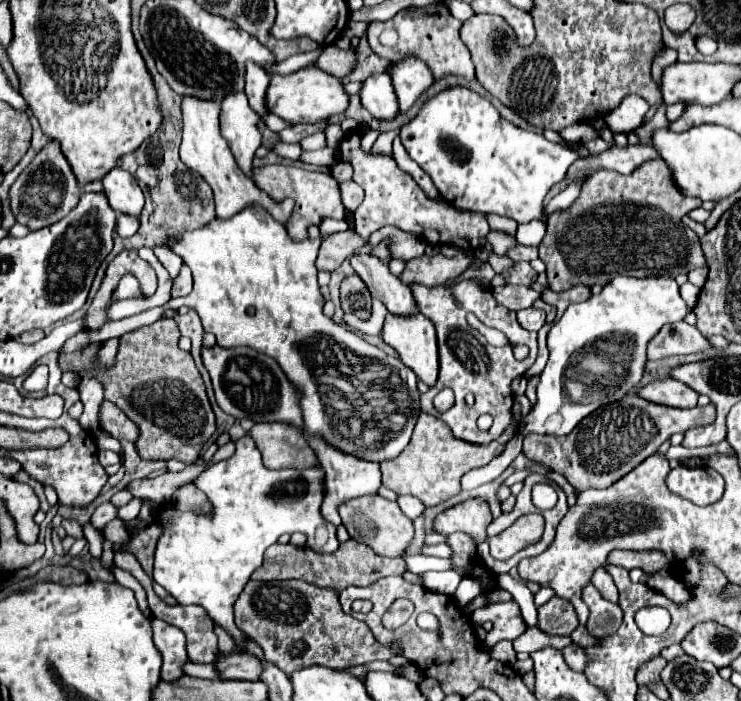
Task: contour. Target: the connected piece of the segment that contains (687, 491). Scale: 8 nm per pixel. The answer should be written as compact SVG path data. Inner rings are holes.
M680 464L668 474L666 486L670 492L698 506L708 506L722 498L725 482L718 472L710 470L708 466L688 468Z

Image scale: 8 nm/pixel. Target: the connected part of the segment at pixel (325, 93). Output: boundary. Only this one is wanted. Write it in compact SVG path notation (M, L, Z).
M306 66L286 76L272 76L266 90L266 108L270 108L270 114L278 114L290 124L326 122L330 116L348 108L348 94L344 92L340 78L326 74L316 66Z

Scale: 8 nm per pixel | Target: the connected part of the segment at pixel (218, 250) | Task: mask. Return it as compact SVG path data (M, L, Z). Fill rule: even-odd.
M248 206L242 212L234 214L232 218L220 220L214 218L210 224L198 230L182 232L178 238L170 238L168 244L172 250L184 260L184 264L190 266L194 274L194 288L188 296L180 300L172 300L168 306L188 306L198 312L202 326L206 332L212 332L216 336L216 342L224 348L234 346L250 346L258 352L266 352L286 372L288 380L302 392L302 414L306 422L306 430L310 434L320 434L330 442L332 446L356 454L364 460L382 462L398 456L410 442L416 418L420 414L420 394L416 388L416 374L404 366L398 358L386 356L380 348L368 344L360 336L356 336L346 326L338 326L332 322L332 318L322 314L324 296L318 288L318 268L316 268L316 252L322 238L334 232L344 232L348 228L346 220L334 220L334 218L322 218L320 236L318 238L306 238L302 242L290 240L286 228L266 212L262 206ZM348 416L360 418L366 422L364 428L380 428L376 442L364 444L362 430L338 430L338 422L344 424Z

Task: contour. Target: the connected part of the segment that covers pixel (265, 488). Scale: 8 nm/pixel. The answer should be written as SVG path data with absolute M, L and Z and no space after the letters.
M242 436L236 442L236 452L210 468L206 468L196 480L196 488L202 490L212 504L212 512L181 512L173 509L171 503L163 506L156 522L162 526L162 536L158 538L156 546L156 560L154 560L154 580L170 592L178 604L198 604L202 606L210 618L224 626L236 640L238 646L244 644L244 634L234 624L232 606L244 586L250 580L250 574L262 566L262 554L268 546L276 544L282 534L304 532L308 536L308 546L314 552L330 554L338 550L340 542L336 538L336 526L328 524L320 514L320 504L324 498L324 470L310 468L310 470L268 470L262 466L262 456L258 446L250 436Z

